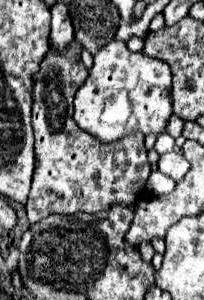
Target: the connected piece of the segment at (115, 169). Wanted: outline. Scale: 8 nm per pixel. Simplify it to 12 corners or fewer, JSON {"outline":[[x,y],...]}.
{"outline":[[75,40],[33,74],[29,222],[145,194],[143,136],[101,144],[73,120]]}

